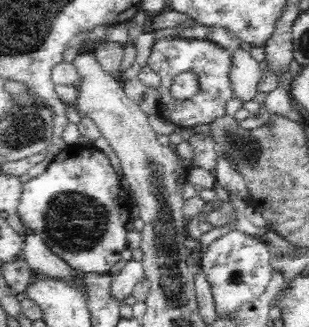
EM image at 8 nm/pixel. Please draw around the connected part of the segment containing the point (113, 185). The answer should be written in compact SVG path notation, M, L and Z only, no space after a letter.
M78 143L68 145L51 160L43 174L40 173L37 178L31 178L22 185L17 207L22 224L32 230L32 234L38 236L45 247L65 261L70 268L81 273L109 274L111 268L121 259L121 252L128 248L125 226L132 220L129 216L132 204L107 155L94 146Z

